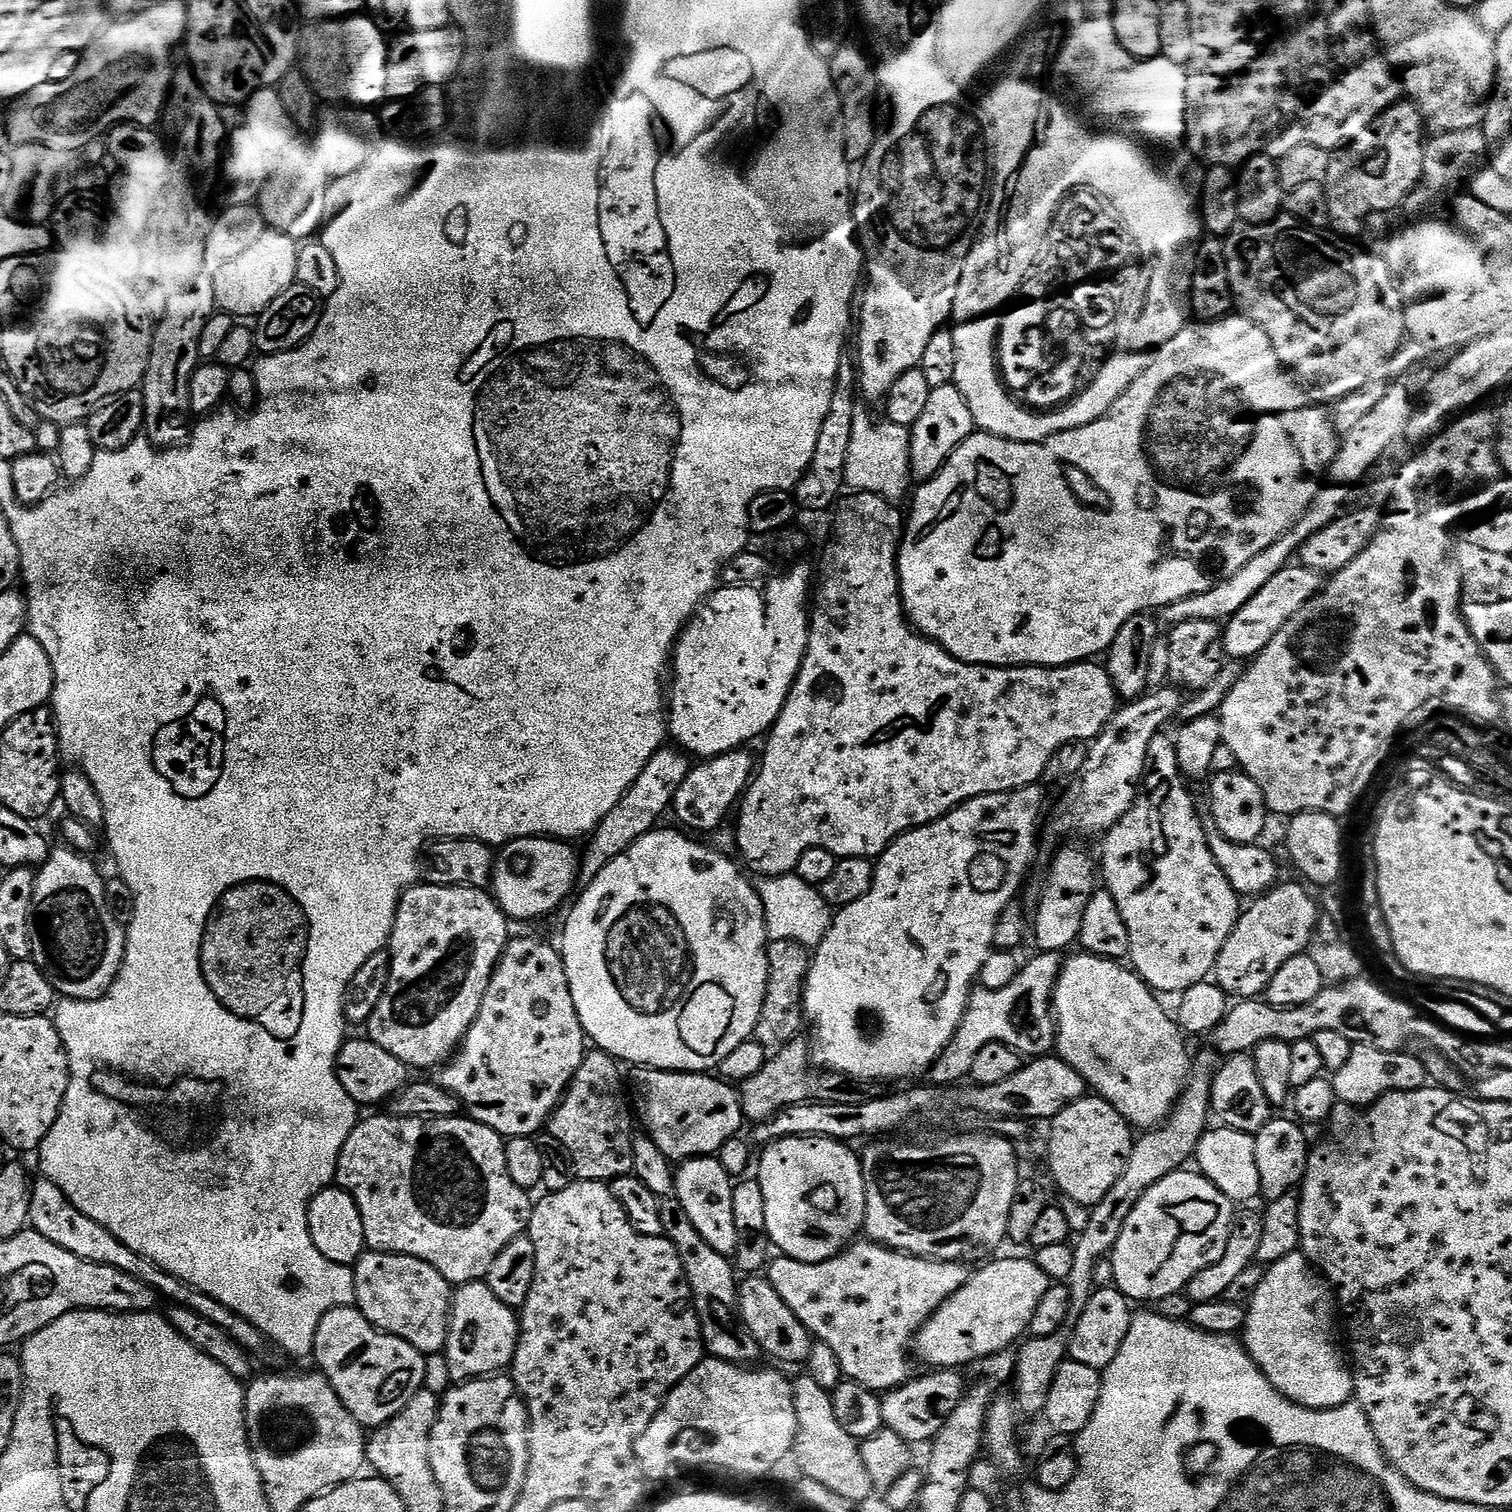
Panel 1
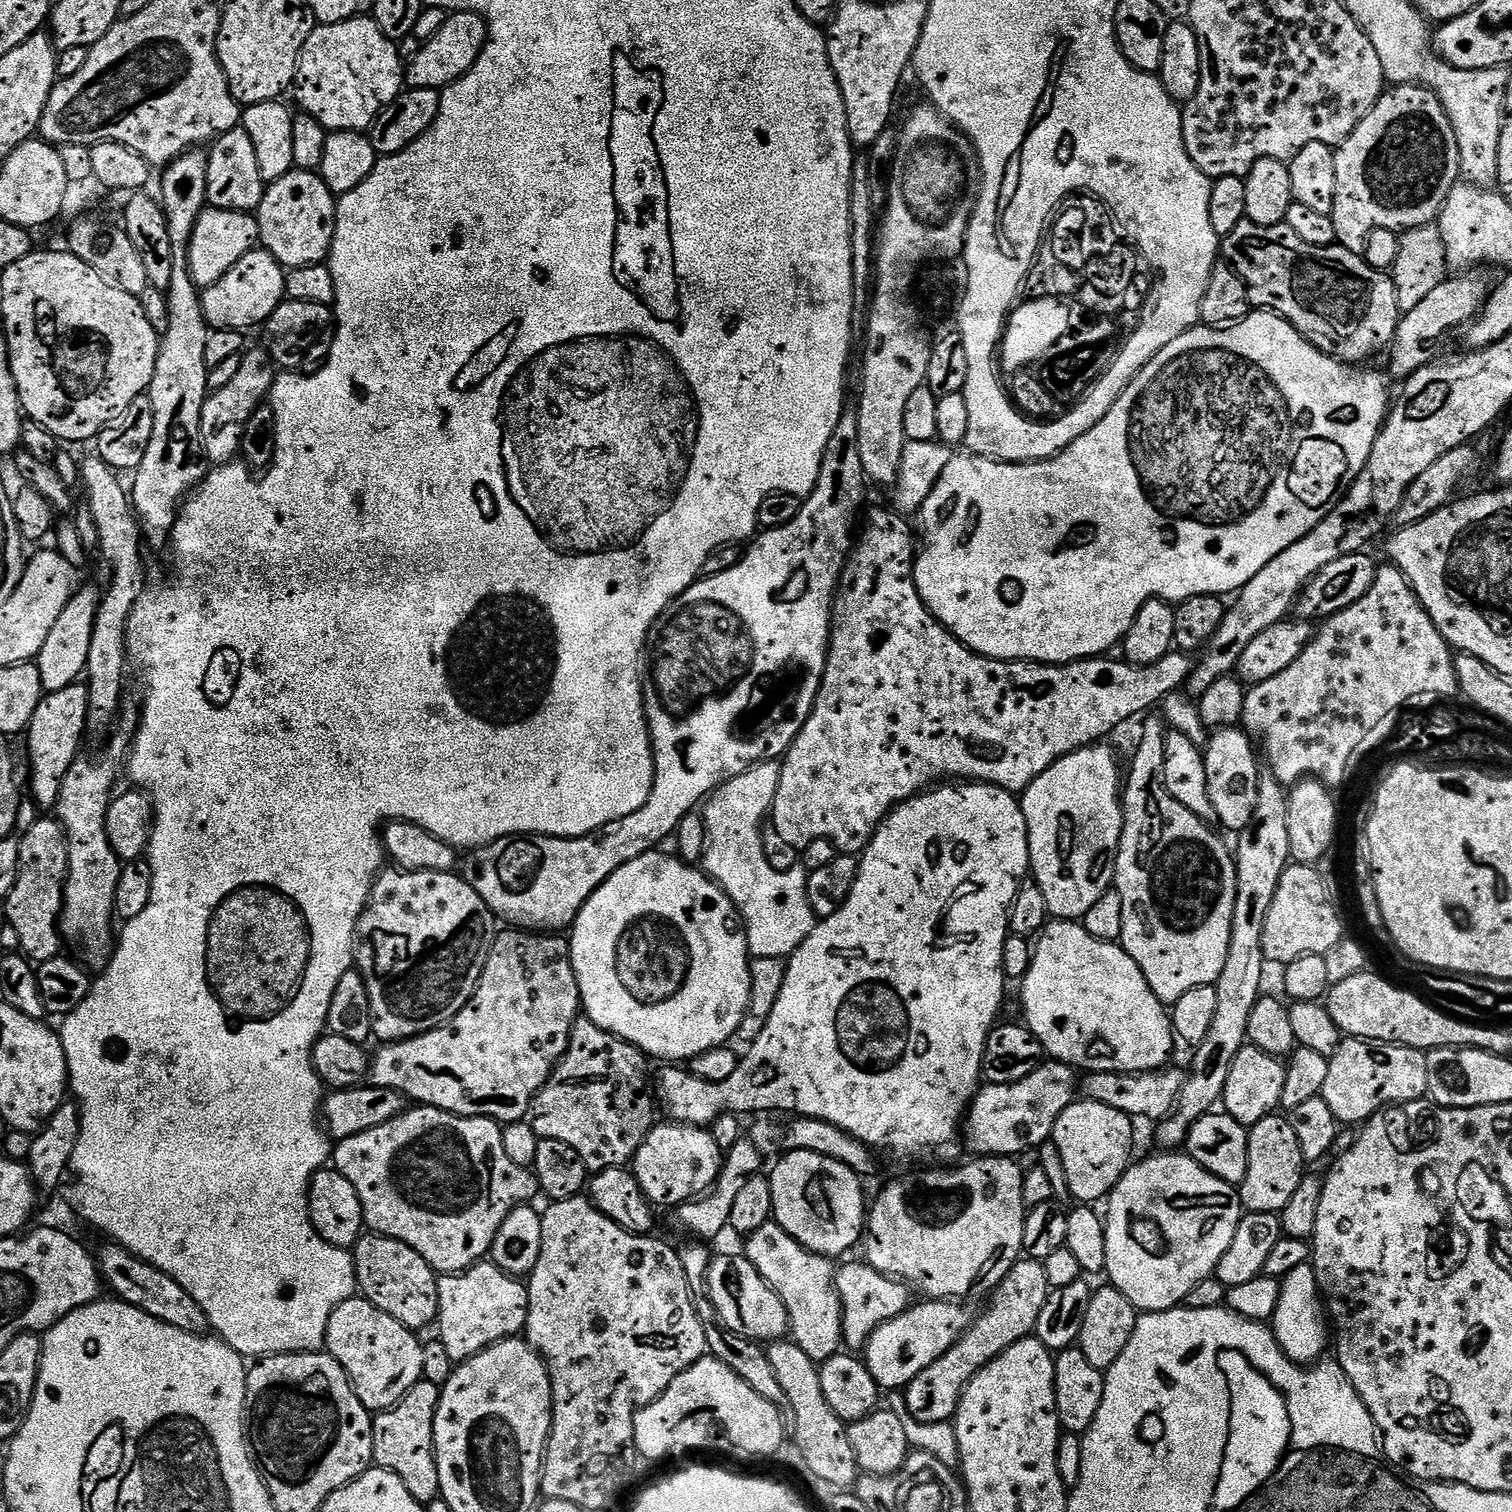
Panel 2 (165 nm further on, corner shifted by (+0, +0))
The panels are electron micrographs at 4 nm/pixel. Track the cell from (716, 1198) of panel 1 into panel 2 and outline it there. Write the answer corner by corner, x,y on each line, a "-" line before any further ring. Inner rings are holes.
657,1123
649,1132
636,1151
636,1159
630,1168
638,1178
638,1186
642,1186
646,1198
654,1206
679,1206
703,1196
716,1183
720,1176
722,1153
711,1131
690,1124
663,1123

